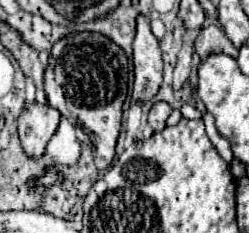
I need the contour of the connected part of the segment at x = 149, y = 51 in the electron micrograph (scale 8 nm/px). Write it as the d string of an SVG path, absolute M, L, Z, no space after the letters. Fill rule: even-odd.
M137 16L137 36L133 42L133 64L135 64L135 86L133 86L133 104L151 100L159 86L163 74L163 60L159 40L149 28L149 18Z

